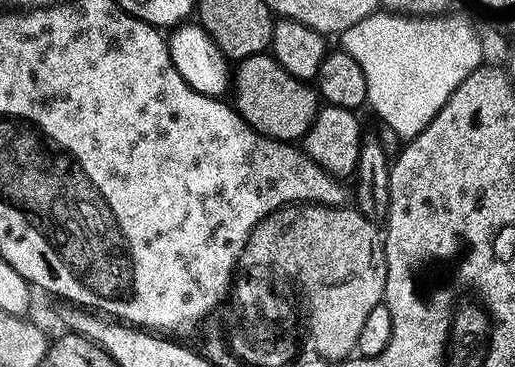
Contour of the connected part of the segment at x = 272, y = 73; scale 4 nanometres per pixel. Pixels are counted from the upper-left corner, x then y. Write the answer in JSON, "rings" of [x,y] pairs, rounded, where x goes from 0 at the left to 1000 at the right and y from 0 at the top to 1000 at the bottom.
{"rings":[[[520,144],[464,163],[447,237],[454,259],[458,248],[458,305],[518,379],[544,379],[550,390],[588,381],[625,289],[604,223],[555,199],[555,188],[548,188],[548,177],[540,177],[540,166]]]}

